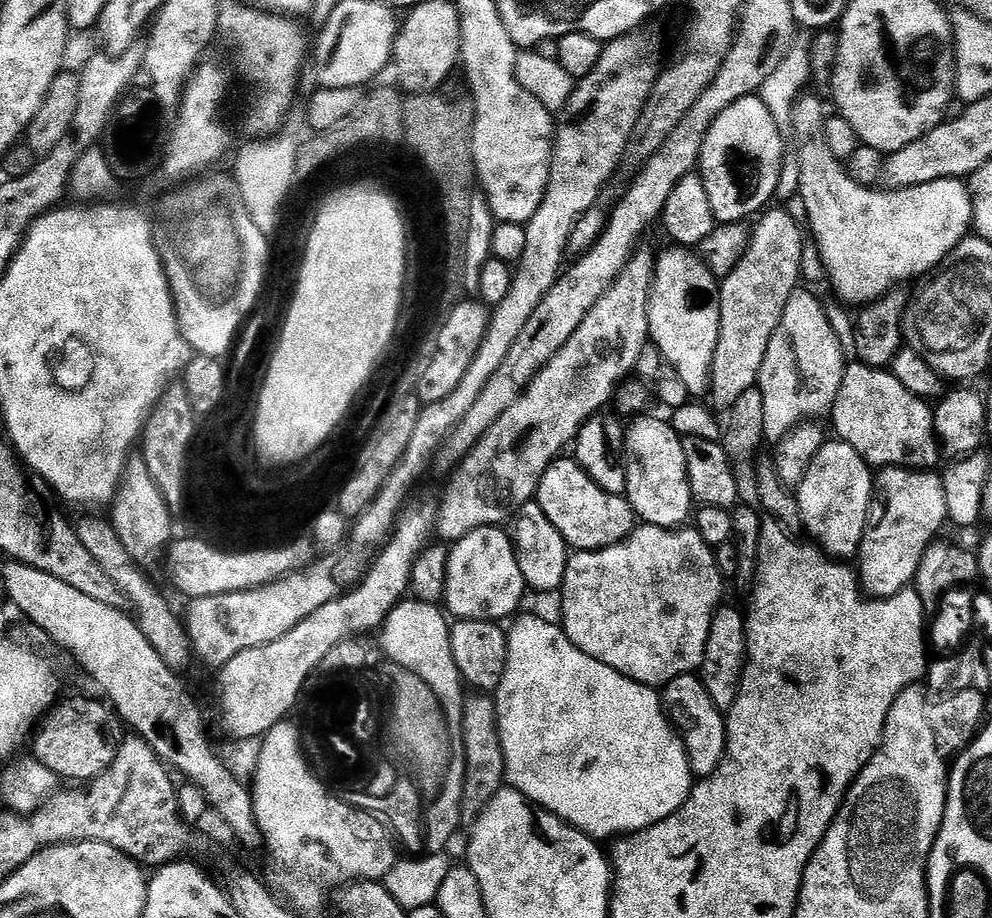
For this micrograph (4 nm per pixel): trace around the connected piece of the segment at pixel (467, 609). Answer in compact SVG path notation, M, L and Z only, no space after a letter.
M503 527L479 528L451 545L443 603L456 620L507 621L517 615L524 592L526 585L522 570L518 570L512 537Z

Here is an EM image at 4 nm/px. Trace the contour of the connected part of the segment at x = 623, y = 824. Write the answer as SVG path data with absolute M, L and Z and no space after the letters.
M517 615L511 621L512 628L507 629L508 634L508 661L506 670L502 674L502 682L496 688L494 699L496 702L496 717L498 718L498 730L502 738L502 754L504 755L504 775L511 787L519 788L526 799L533 804L553 812L559 820L564 820L572 828L592 837L597 842L604 842L607 836L619 837L621 834L641 832L644 828L654 826L662 822L662 818L670 818L688 801L688 795L692 792L694 777L692 767L688 761L688 755L684 749L684 743L680 740L680 734L672 726L668 714L664 710L662 696L659 691L645 684L634 682L618 670L610 670L602 662L590 658L564 633L559 623L551 624L540 616Z

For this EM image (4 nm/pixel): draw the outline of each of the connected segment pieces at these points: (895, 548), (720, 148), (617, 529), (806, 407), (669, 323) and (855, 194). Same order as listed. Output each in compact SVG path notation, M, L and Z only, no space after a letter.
M882 468L875 473L868 529L860 543L858 579L869 597L887 598L909 587L918 574L924 551L948 520L944 478L936 470Z
M759 95L738 98L738 102L726 106L726 110L718 114L714 126L710 126L706 134L698 165L698 174L706 186L710 210L714 210L717 222L739 224L747 221L747 216L763 213L773 203L786 159L783 138Z
M557 458L552 461L546 474L542 474L542 482L534 497L535 503L540 505L546 518L550 518L550 522L554 522L554 530L558 530L558 534L562 534L569 549L578 552L597 552L599 548L609 548L625 540L638 527L638 517L635 510L632 509L632 503L628 501L627 495L619 496L602 490L602 486L598 486L598 482L591 480L586 474L586 470L581 464L576 463L575 459L564 459Z
M798 290L786 302L786 314L782 314L782 322L778 322L774 338L770 338L758 381L765 414L765 441L775 442L802 423L827 417L838 398L846 363L825 305L814 293Z
M672 246L656 260L656 278L648 300L648 335L666 362L674 366L692 398L707 397L712 386L712 363L720 333L720 285L699 255L687 247Z
M812 142L812 150L794 150L794 157L798 162L798 170L801 171L798 200L804 203L804 212L808 215L809 225L807 224L807 227L810 229L811 239L812 236L816 239L816 248L820 251L820 260L824 263L825 270L828 271L828 280L832 283L833 290L836 291L837 297L835 296L835 299L845 305L856 304L855 306L863 306L872 304L886 295L887 292L892 291L893 288L907 285L921 276L928 275L959 246L960 241L969 235L970 229L973 227L972 194L968 191L968 185L963 179L939 180L938 182L926 182L922 186L881 190L876 186L867 188L858 182L854 182L854 178L848 176L848 169L842 161L834 158L834 154L830 154L830 146L826 146L826 142Z

